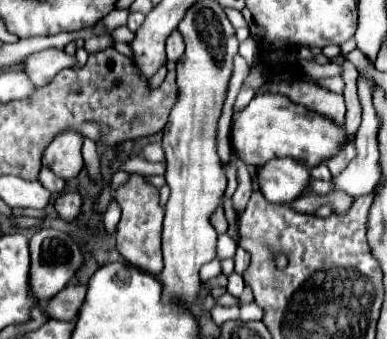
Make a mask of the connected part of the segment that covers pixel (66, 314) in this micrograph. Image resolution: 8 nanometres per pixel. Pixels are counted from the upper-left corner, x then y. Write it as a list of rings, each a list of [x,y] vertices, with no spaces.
[[[69,285],[63,291],[59,291],[49,303],[47,311],[51,319],[59,321],[73,321],[79,313],[79,307],[83,305],[83,295],[87,293],[85,285]]]

